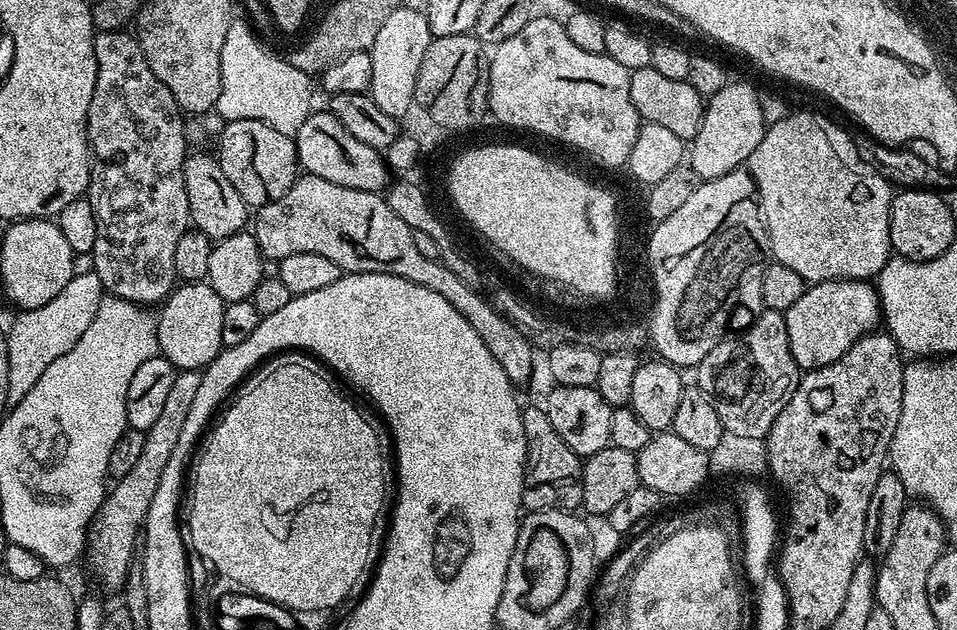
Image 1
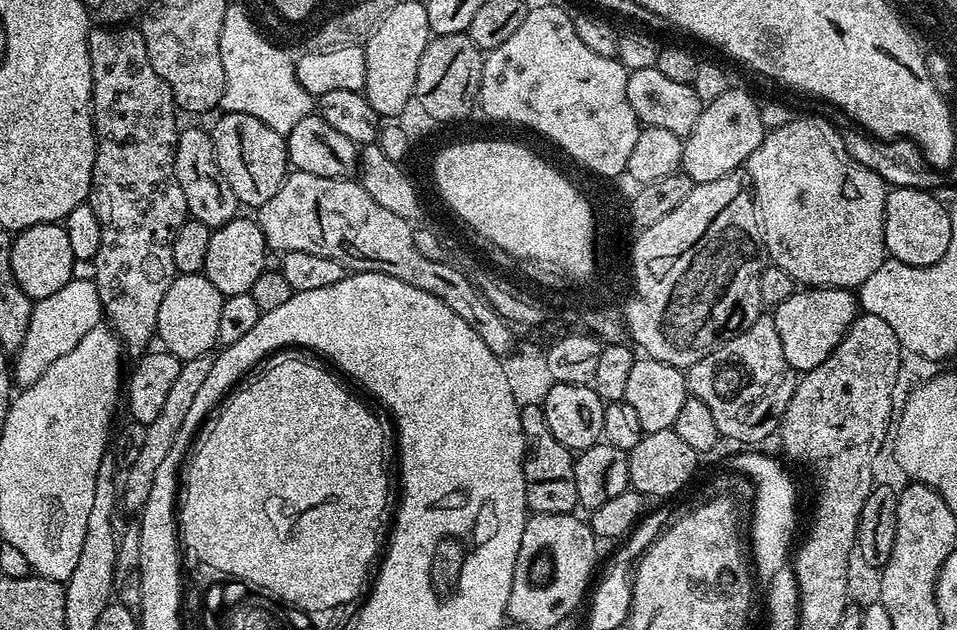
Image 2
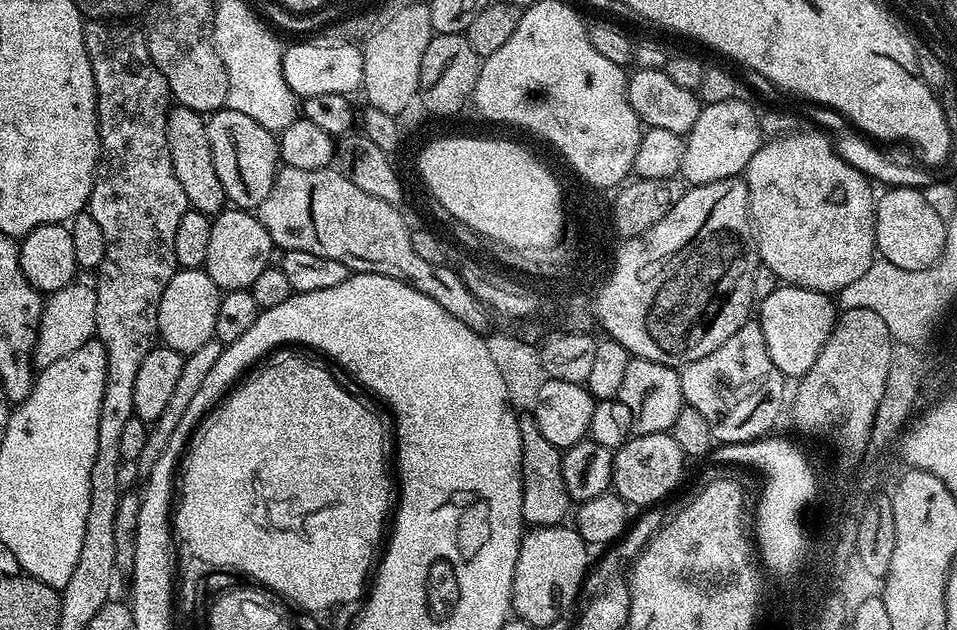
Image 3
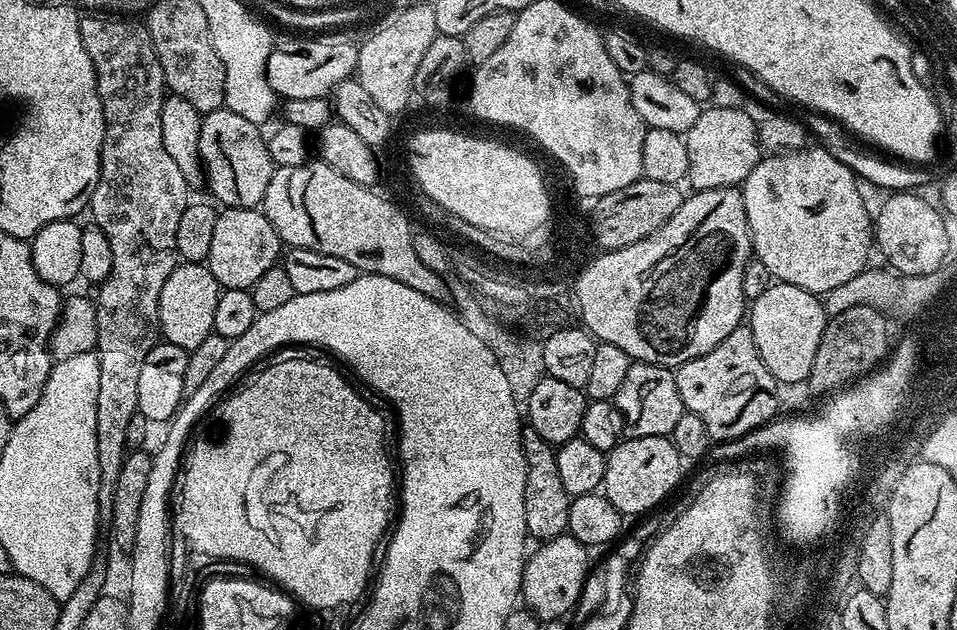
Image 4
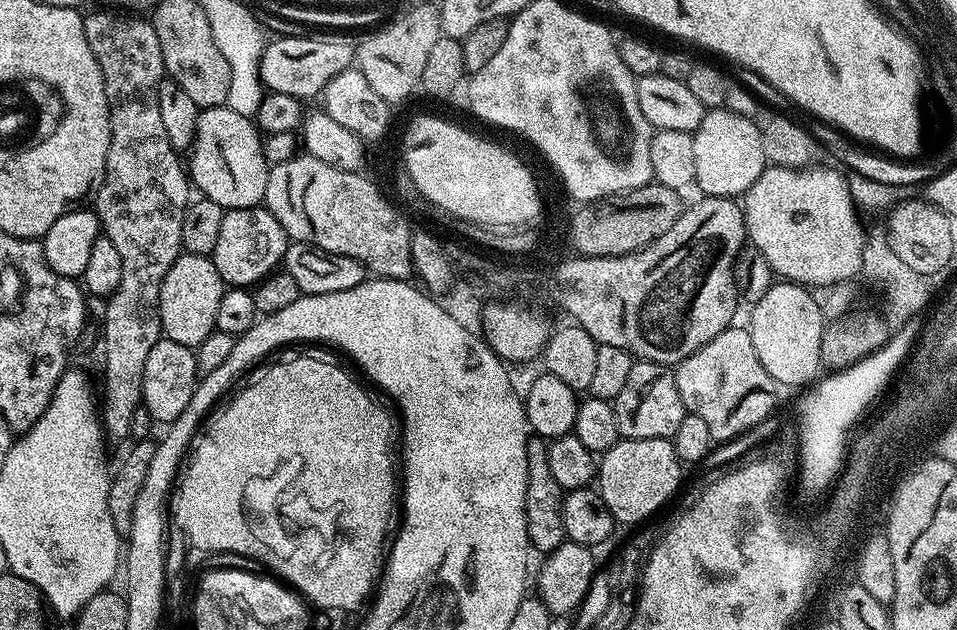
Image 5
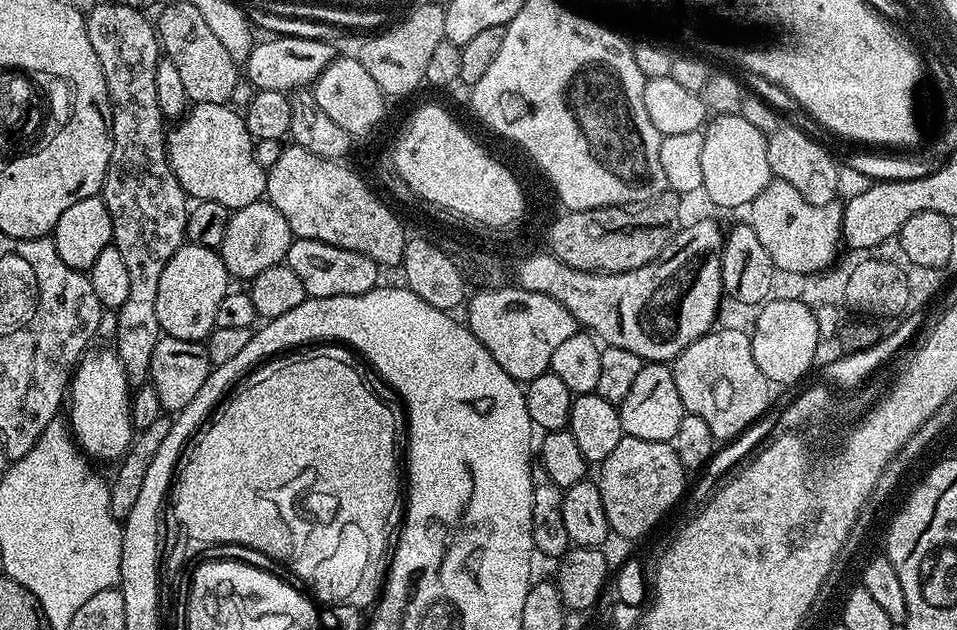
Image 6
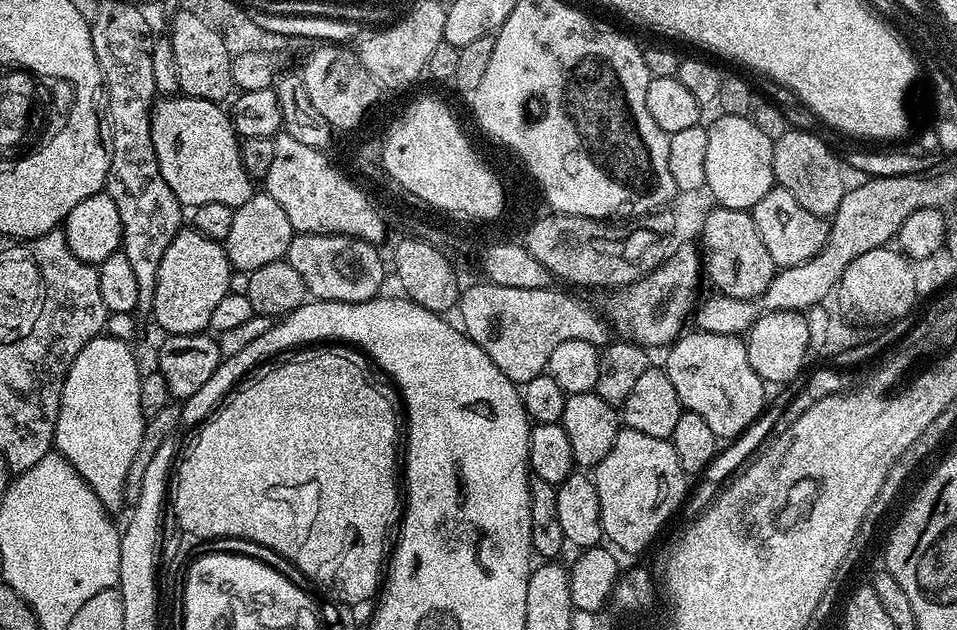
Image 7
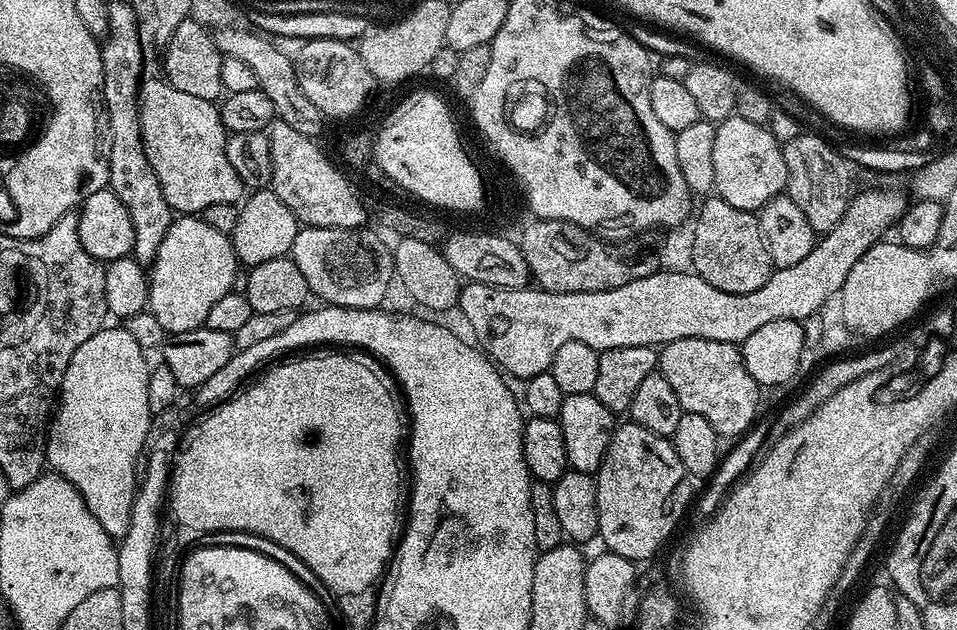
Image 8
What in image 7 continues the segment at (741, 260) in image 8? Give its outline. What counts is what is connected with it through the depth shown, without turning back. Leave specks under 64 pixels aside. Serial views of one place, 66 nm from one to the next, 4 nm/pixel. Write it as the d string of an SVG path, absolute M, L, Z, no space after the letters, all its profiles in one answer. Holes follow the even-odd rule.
M712 207L706 218L703 240L702 268L706 273L707 283L709 280L719 295L756 300L776 276L776 263L770 258L770 250L766 250L766 242L762 242L762 234L758 234L758 226L754 226L751 211Z

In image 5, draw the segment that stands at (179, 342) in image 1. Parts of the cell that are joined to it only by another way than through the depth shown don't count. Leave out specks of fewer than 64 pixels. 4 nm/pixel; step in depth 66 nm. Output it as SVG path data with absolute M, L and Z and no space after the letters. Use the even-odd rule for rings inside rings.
M181 254L166 270L166 278L160 287L160 330L167 339L182 342L182 346L197 349L200 343L216 331L218 302L226 285L218 274L212 259L206 256Z

